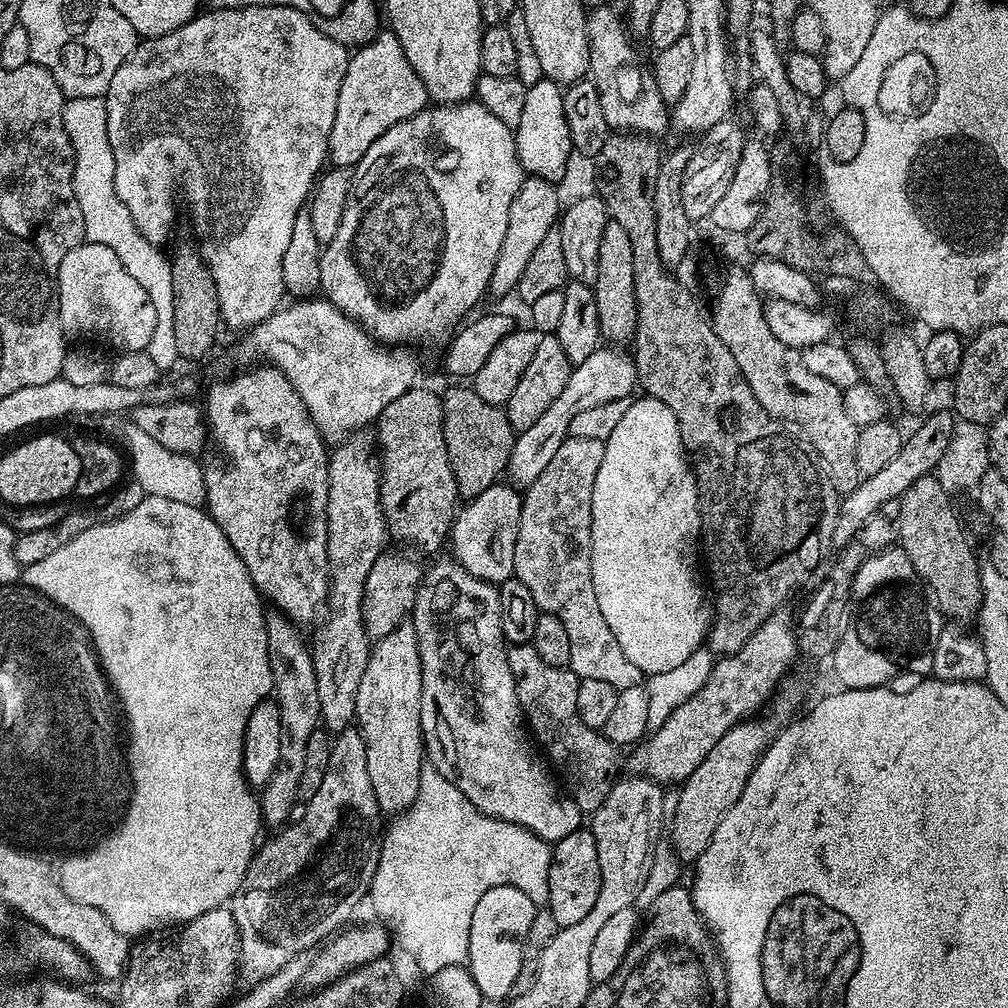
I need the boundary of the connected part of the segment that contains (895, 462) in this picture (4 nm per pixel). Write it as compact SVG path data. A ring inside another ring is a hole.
M951 411L936 412L928 416L904 441L904 445L894 454L894 458L878 474L870 474L861 479L860 485L854 491L847 493L839 501L836 514L836 525L832 535L832 544L843 546L851 540L859 537L865 522L881 511L880 508L887 500L895 501L911 484L918 482L918 478L929 475L935 469L942 454L946 451L947 443L950 442L951 432L957 421L957 417Z

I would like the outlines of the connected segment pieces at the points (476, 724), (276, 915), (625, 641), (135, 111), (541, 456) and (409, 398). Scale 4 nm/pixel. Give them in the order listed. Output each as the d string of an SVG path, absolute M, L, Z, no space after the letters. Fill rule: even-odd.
M447 559L438 561L429 572L427 569L423 573L420 588L416 592L416 601L410 613L410 623L412 623L416 631L420 661L422 662L420 725L424 731L424 746L427 759L430 761L431 767L435 768L443 776L455 778L455 782L462 790L464 797L482 814L492 816L496 820L505 820L511 824L522 826L526 830L533 832L538 838L549 842L566 838L566 834L574 834L574 830L578 830L585 823L586 816L585 813L581 812L580 807L572 801L571 796L562 791L561 785L554 779L553 773L542 763L541 757L530 739L530 733L524 722L524 711L520 709L518 694L514 690L514 674L510 674L508 648L506 647L502 622L500 621L500 589L497 585L487 584L485 580L479 580L477 576L470 574L462 565L457 564L455 559Z
M349 726L345 728L343 732L339 733L332 740L330 762L326 765L326 774L322 777L322 786L318 786L318 794L314 794L314 798L307 801L303 807L304 813L300 817L297 815L291 823L272 834L272 837L265 844L263 841L257 847L252 857L252 864L248 867L246 874L242 878L242 886L238 886L235 896L230 901L232 917L240 931L238 976L241 981L245 980L245 985L248 986L270 978L270 974L278 974L278 970L282 970L282 966L286 966L286 962L290 962L295 956L305 955L309 951L307 948L314 947L319 940L321 942L327 941L333 934L339 933L349 923L347 920L351 918L352 911L360 903L362 905L365 903L368 887L371 886L372 879L374 878L374 870L380 861L380 844L378 843L378 836L372 833L372 823L378 818L381 819L382 813L374 798L374 786L370 786L370 774L366 774L366 746L355 727Z
M651 398L643 399L633 399L629 403L622 422L614 426L614 434L610 434L610 438L604 441L604 457L602 466L598 466L598 478L594 478L594 498L592 499L592 581L594 598L598 598L598 610L602 610L602 618L606 618L606 626L610 626L610 634L614 634L618 646L622 646L622 654L626 654L626 658L630 658L630 662L634 662L634 666L638 666L642 674L653 676L662 670L674 670L674 666L686 662L686 658L690 658L694 650L701 648L710 627L710 608L709 605L708 608L704 605L704 588L700 585L700 572L692 565L692 555L695 552L697 554L697 545L702 540L696 474L684 451L678 422L670 406Z
M254 6L238 10L204 10L170 34L141 39L130 58L126 58L122 66L118 66L118 71L110 82L108 95L104 97L104 113L110 150L114 150L114 190L118 190L122 206L130 210L130 218L134 218L136 230L153 246L167 242L168 235L176 224L176 195L180 192L181 198L188 203L189 214L192 215L192 228L196 231L195 243L202 258L208 263L208 269L214 274L214 286L218 286L220 318L227 327L229 324L232 328L247 330L261 324L281 307L283 300L280 299L285 299L282 258L286 255L286 246L290 246L294 222L305 207L328 160L330 126L334 126L334 110L338 110L338 90L342 90L342 78L346 78L349 55L349 49L325 35L321 25L309 13L299 12L297 8Z
M600 346L596 352L590 354L590 358L575 365L570 374L570 382L562 386L562 394L558 394L557 400L539 416L534 426L530 426L530 430L517 435L506 469L507 479L513 485L532 484L534 478L538 478L538 474L546 470L546 465L554 459L554 454L558 454L558 446L562 446L562 442L568 439L571 420L581 410L590 410L590 406L602 406L606 402L615 400L628 400L633 395L631 392L637 391L636 361L629 353L627 356L620 351L624 350L617 350L612 346Z
M417 386L406 390L402 398L394 398L376 419L374 444L380 465L380 505L388 536L424 552L436 552L443 544L445 547L458 511L458 493L446 450L441 397Z

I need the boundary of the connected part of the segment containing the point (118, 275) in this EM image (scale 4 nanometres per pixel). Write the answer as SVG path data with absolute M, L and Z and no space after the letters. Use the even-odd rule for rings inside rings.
M83 243L66 258L56 275L56 293L60 296L60 325L72 336L105 340L120 352L145 351L154 334L156 311L148 292L134 282L134 274L122 266L118 254L101 244Z

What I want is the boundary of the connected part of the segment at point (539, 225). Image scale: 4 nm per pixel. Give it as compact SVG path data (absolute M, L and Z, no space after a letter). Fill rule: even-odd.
M529 175L520 184L516 200L510 202L510 218L508 219L508 233L502 238L500 256L494 262L492 279L488 283L488 292L491 295L504 296L515 293L516 280L522 278L522 270L530 262L530 254L538 246L542 238L558 224L558 208L556 201L560 196L556 193L557 185L551 180L544 180L538 176Z

